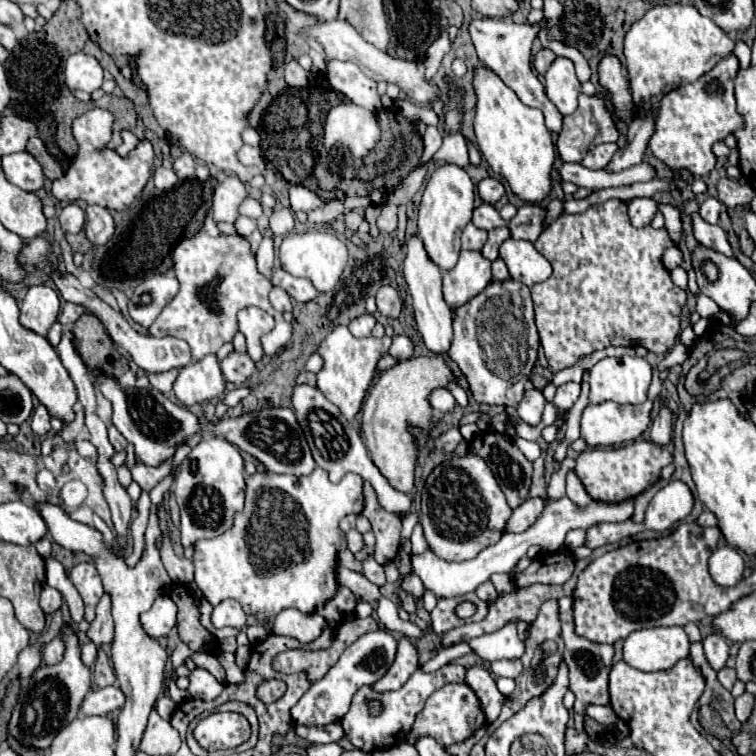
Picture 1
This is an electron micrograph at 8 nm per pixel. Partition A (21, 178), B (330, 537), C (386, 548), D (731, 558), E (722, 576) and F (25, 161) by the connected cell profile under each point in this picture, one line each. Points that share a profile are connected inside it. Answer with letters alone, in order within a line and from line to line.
A F
B
C
D E

